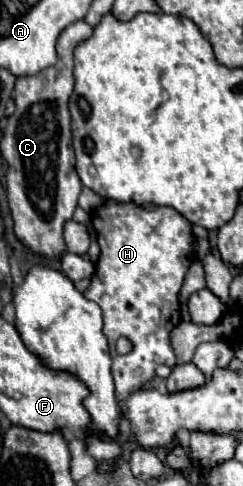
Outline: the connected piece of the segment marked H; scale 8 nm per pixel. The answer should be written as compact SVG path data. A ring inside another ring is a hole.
M107 203L91 213L93 227L97 231L97 241L101 247L101 257L97 261L97 271L91 279L85 297L95 301L103 311L103 333L109 341L111 359L113 359L113 379L117 401L123 403L131 393L143 389L149 381L155 379L155 367L165 363L175 367L175 355L169 345L171 329L181 321L179 317L179 289L187 267L193 263L193 233L185 217L181 217L171 207L157 207L155 211L145 211L133 203ZM117 337L127 337L133 343L131 353L119 355L115 351Z

